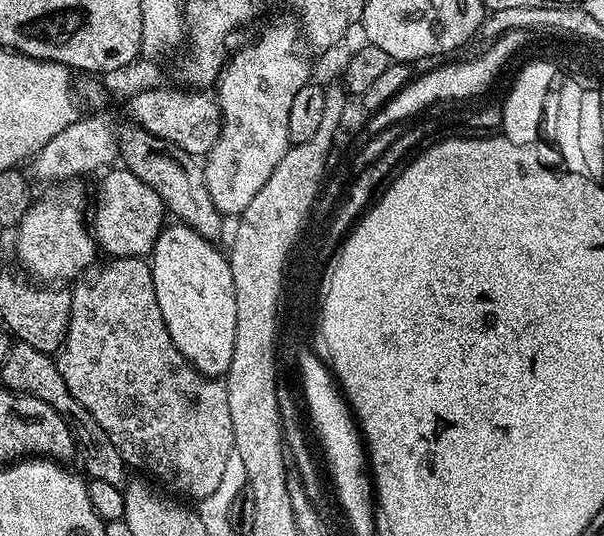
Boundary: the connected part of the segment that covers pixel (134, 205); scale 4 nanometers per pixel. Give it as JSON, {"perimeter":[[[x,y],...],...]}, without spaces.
{"perimeter":[[[126,169],[113,171],[97,191],[97,208],[93,211],[91,230],[98,248],[118,259],[152,256],[157,238],[167,226],[167,210],[163,197],[154,187],[144,184]]]}

